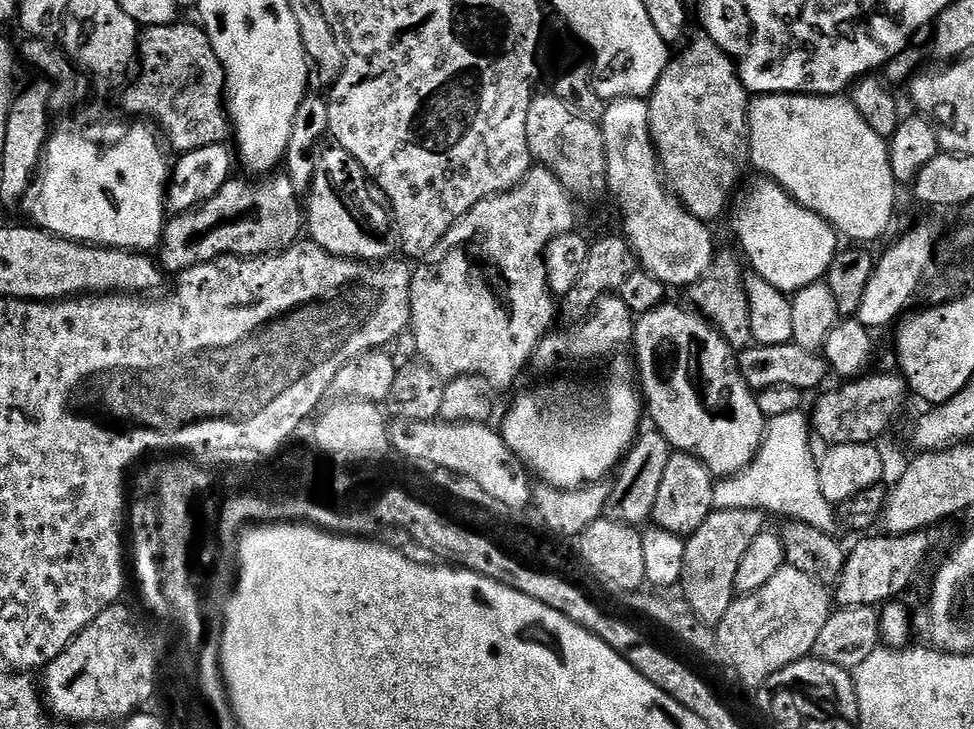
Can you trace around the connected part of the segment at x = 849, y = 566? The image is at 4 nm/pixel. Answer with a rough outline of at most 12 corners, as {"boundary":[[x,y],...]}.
{"boundary":[[927,531],[858,541],[834,584],[839,607],[883,606],[911,586]]}

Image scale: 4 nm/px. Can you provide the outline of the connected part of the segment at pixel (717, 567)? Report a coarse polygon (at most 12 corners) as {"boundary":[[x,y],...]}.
{"boundary":[[759,509],[714,510],[685,541],[687,607],[715,628],[736,599]]}

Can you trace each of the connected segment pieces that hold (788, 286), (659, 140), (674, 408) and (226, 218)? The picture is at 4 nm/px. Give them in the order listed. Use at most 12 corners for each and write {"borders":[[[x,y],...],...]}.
{"borders":[[[778,182],[730,212],[751,271],[785,294],[821,283],[836,229]],[[707,34],[648,100],[663,175],[694,218],[750,168],[750,93]],[[695,308],[634,324],[655,431],[727,478],[768,431],[737,349]],[[286,174],[229,178],[165,223],[158,263],[271,256],[306,212]]]}

